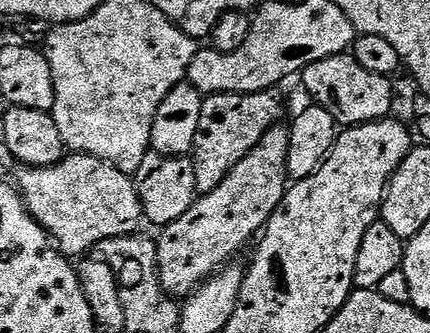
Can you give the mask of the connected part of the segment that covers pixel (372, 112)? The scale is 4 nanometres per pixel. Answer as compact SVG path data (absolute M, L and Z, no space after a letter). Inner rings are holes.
M350 53L333 55L308 65L300 73L301 79L307 93L314 98L311 100L332 113L335 124L343 128L356 127L360 123L375 123L377 119L387 118L396 107L394 87L390 84L393 82L380 73L368 73L368 69L357 63Z

